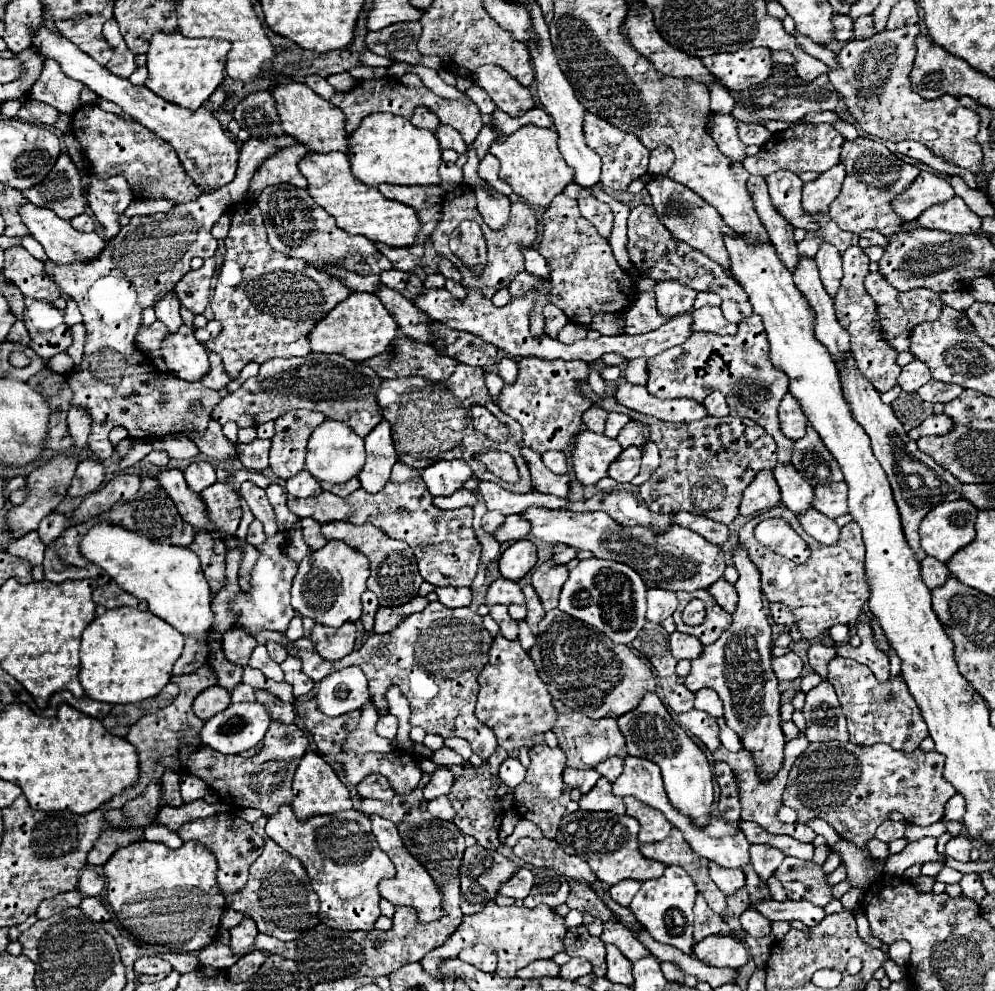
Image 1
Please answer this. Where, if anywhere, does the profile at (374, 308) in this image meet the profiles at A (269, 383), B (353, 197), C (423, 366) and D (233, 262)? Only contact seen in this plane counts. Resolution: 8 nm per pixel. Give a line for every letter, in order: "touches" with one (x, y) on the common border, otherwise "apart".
A: touches (338, 354)
B: apart
C: touches (385, 349)
D: touches (322, 318)

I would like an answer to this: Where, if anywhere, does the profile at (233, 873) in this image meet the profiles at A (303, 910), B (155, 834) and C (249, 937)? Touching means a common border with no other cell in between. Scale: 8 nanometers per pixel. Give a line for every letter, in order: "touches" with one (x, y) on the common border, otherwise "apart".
A: touches (253, 861)
B: touches (180, 836)
C: apart

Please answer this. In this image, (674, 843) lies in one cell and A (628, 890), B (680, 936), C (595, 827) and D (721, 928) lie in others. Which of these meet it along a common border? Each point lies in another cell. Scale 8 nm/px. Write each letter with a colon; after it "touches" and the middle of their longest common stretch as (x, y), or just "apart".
A: apart
B: touches (687, 874)
C: touches (650, 858)
D: touches (709, 905)

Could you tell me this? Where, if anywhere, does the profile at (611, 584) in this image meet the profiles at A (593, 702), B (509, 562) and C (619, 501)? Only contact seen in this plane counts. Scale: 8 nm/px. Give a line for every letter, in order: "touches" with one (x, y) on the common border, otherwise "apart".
A: touches (592, 626)
B: apart
C: apart

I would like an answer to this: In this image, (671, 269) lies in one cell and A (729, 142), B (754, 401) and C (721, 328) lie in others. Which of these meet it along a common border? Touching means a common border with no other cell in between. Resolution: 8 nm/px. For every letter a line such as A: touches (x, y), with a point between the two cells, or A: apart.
A: apart
B: touches (746, 318)
C: touches (725, 318)

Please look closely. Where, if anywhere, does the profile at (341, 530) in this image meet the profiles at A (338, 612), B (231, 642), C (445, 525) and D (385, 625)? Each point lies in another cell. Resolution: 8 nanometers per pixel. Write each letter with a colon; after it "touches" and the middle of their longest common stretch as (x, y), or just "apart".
A: touches (359, 552)
B: apart
C: touches (385, 534)
D: touches (399, 605)

